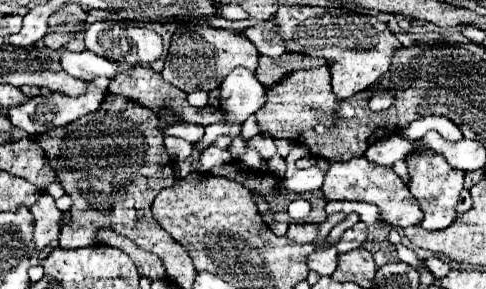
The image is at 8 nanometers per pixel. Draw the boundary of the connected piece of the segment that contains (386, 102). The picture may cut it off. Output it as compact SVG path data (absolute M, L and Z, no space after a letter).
M384 90L384 92L376 92L370 100L368 100L368 108L372 112L380 112L380 110L388 110L390 106L394 106L394 94Z

